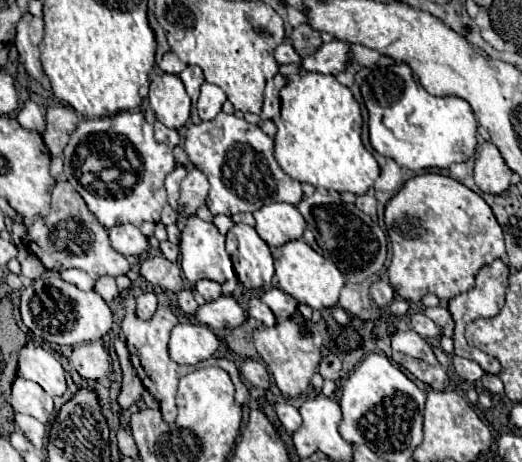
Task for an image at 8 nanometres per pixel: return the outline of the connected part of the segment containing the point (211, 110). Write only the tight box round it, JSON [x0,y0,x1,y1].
[197,82,225,120]

